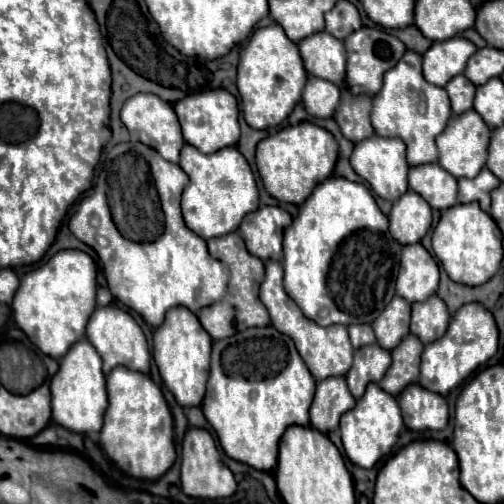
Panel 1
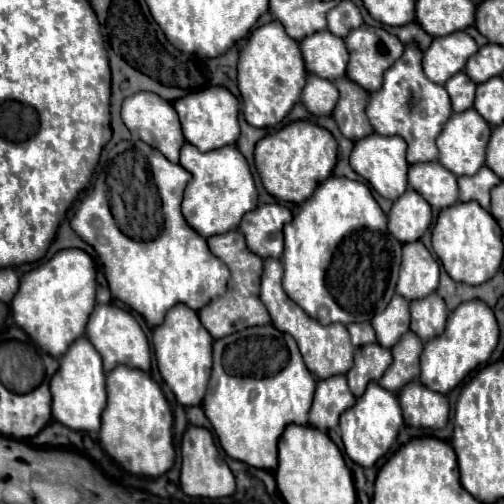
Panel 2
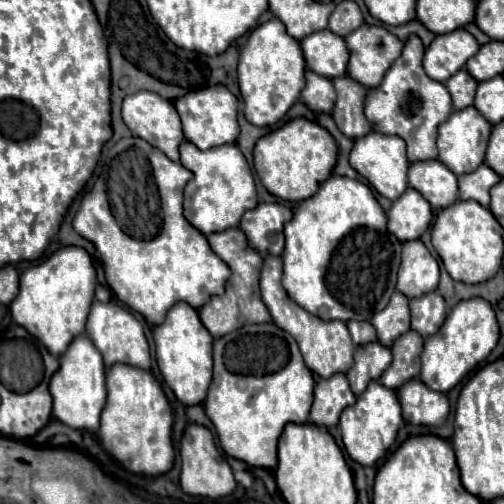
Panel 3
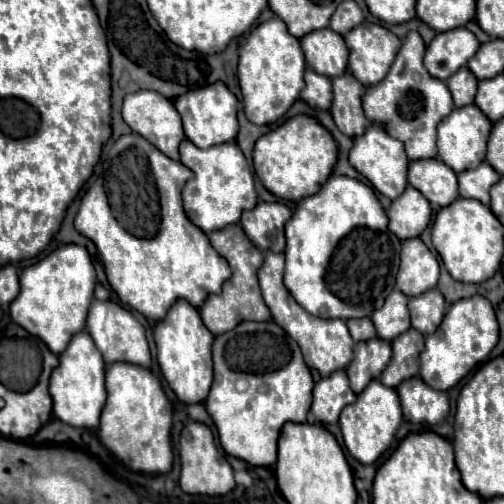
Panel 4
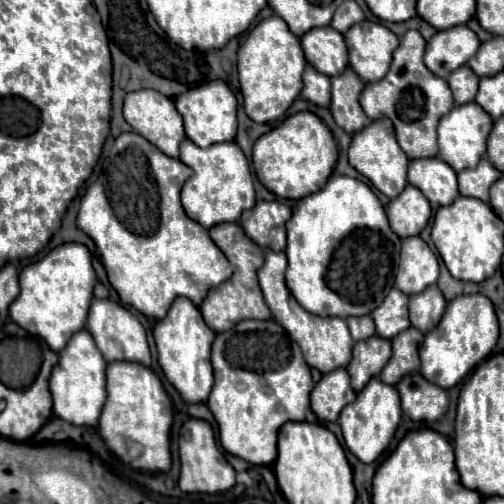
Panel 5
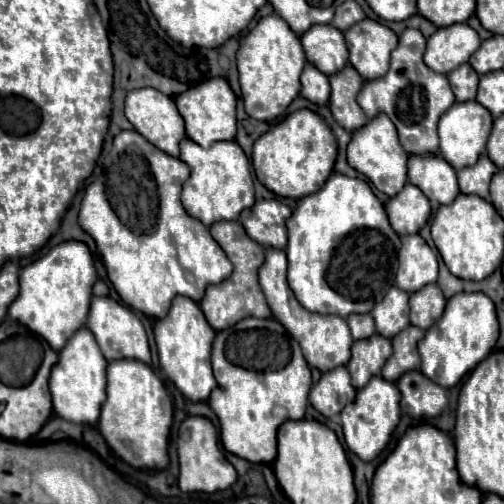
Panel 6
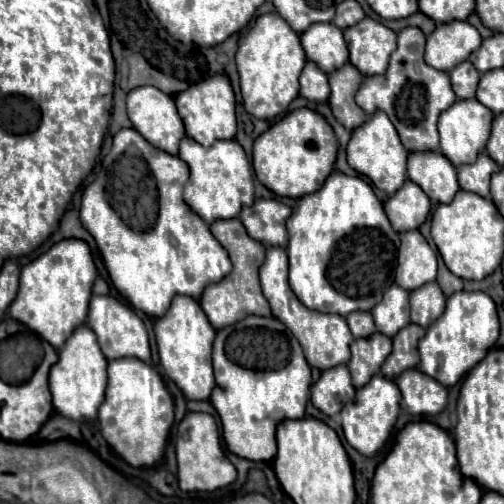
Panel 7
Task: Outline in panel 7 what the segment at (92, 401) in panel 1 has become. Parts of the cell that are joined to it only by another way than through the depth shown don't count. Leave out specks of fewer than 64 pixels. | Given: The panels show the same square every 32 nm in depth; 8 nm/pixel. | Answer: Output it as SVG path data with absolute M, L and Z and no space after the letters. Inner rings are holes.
M86 324L76 328L76 332L72 332L72 336L66 340L64 348L60 348L60 360L50 368L50 392L54 410L74 420L96 420L98 406L104 400L104 388L108 382L106 364L108 360L104 360L92 330Z

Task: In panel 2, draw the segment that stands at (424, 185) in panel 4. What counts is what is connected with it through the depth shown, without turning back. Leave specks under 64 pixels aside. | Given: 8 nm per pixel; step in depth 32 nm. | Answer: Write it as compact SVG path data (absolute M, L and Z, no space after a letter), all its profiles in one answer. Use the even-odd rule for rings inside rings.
M440 162L412 164L408 170L408 184L428 200L436 210L448 208L458 202L456 176L448 172Z

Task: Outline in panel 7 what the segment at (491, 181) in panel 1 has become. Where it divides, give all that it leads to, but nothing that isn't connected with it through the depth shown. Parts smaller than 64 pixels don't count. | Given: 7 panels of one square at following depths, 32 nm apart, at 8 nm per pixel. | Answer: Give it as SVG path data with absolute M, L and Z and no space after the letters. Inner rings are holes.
M480 152L474 164L458 166L458 184L462 190L476 192L484 198L490 198L490 176L498 172L498 164L486 154Z

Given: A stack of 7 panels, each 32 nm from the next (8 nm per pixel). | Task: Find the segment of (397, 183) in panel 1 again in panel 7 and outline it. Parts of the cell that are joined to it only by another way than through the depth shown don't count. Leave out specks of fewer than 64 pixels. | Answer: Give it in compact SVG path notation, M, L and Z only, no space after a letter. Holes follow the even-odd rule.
M374 112L362 126L352 130L352 138L348 142L346 152L348 152L348 164L356 172L370 178L376 188L392 194L404 184L408 152L402 146L396 128L392 126L392 122L388 120L388 116L384 112Z

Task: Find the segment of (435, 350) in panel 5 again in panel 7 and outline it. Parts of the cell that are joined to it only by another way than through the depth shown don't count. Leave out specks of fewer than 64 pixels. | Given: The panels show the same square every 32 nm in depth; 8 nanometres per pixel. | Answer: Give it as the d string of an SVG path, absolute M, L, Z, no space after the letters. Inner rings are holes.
M460 290L460 292L454 292L452 296L448 296L446 300L446 310L444 314L428 326L426 330L426 336L420 340L418 344L418 350L420 350L420 370L428 376L432 376L434 380L438 380L440 384L444 386L454 386L470 368L474 368L484 356L486 352L496 344L498 340L498 312L496 312L496 304L494 300L484 294L484 292L466 292L466 290Z

